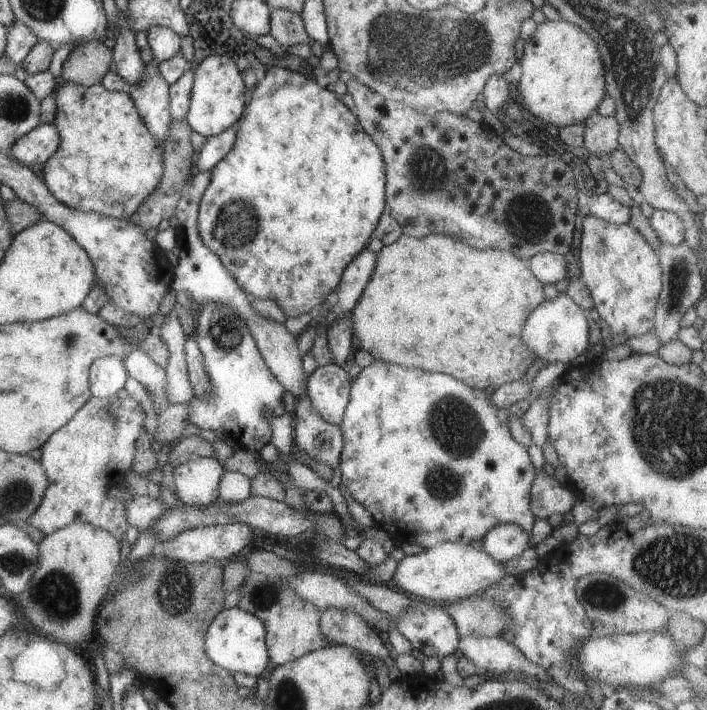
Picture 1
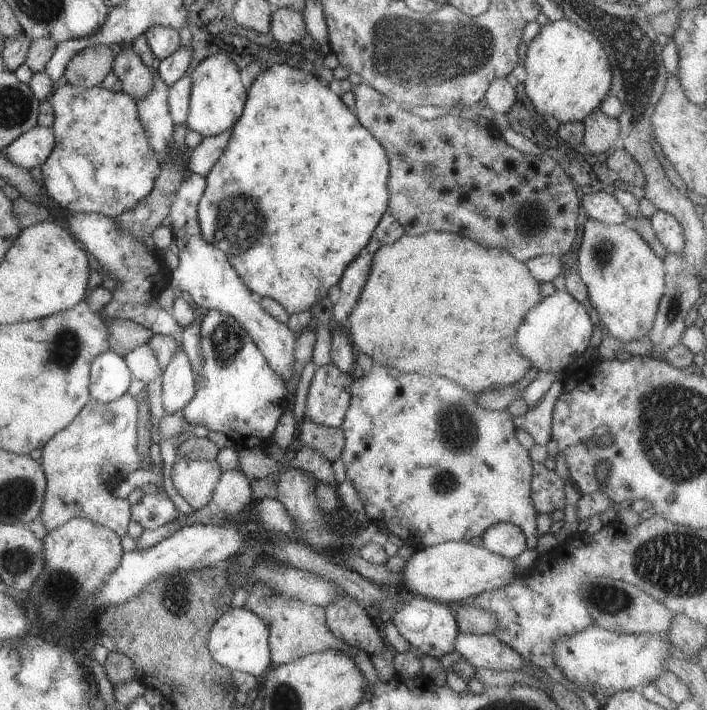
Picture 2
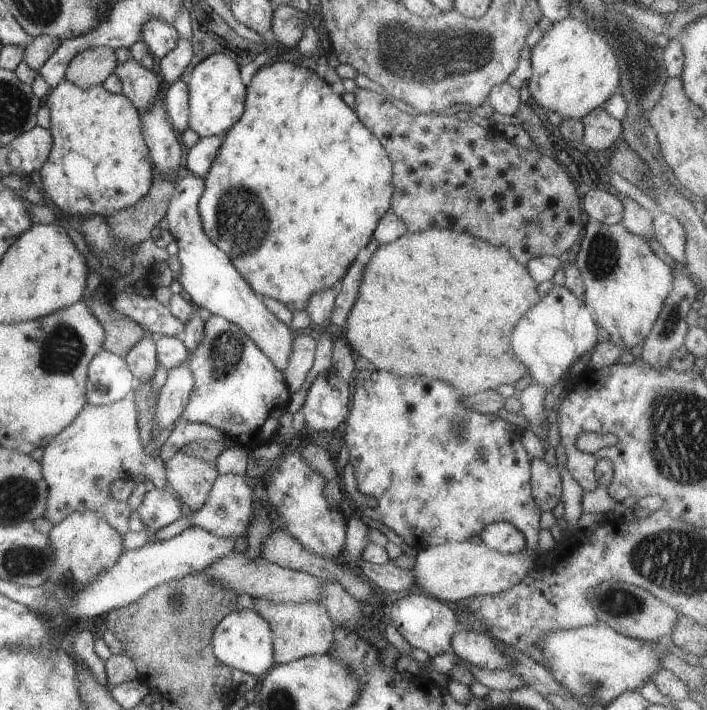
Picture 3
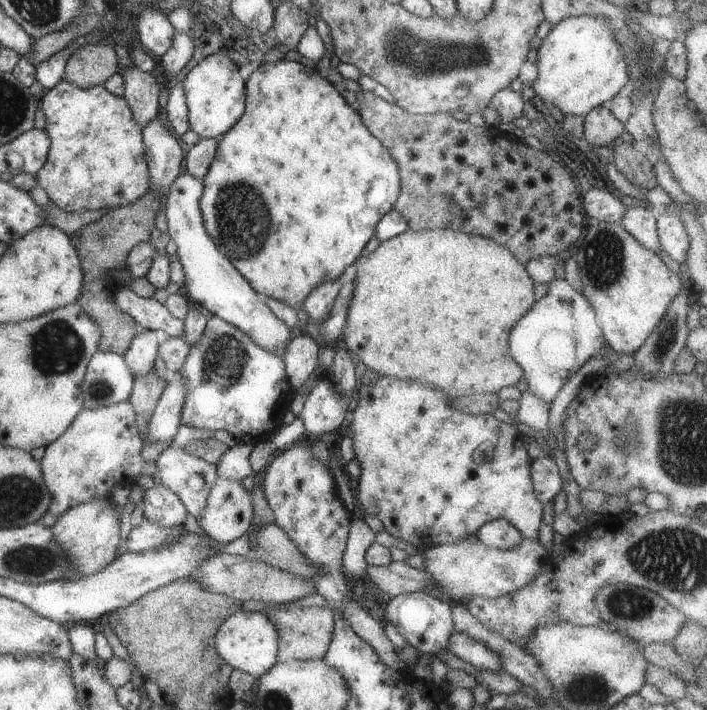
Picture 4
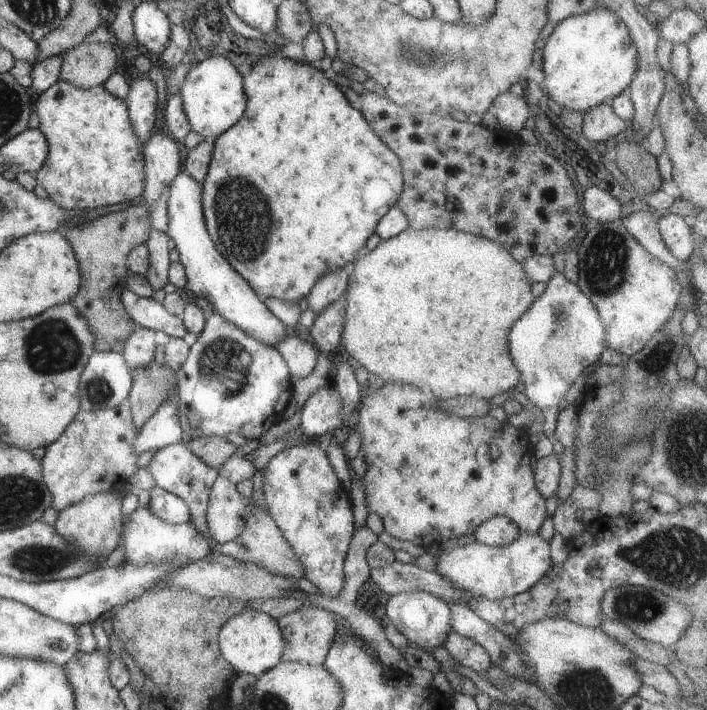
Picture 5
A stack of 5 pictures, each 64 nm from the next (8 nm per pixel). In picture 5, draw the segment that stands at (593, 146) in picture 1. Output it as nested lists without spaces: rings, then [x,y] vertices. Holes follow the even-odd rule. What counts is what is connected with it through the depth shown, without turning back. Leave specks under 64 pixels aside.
[[[608,102],[598,103],[598,106],[589,108],[583,113],[582,132],[592,142],[603,145],[609,138],[617,136],[623,131],[628,131],[629,121],[624,122],[618,118]]]

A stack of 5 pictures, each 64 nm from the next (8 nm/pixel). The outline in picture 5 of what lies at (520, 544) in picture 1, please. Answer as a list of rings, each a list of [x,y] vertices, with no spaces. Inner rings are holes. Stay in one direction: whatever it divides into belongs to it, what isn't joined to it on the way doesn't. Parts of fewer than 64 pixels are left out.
[[[495,516],[474,531],[476,541],[495,547],[508,546],[518,538],[519,528],[506,516]]]

